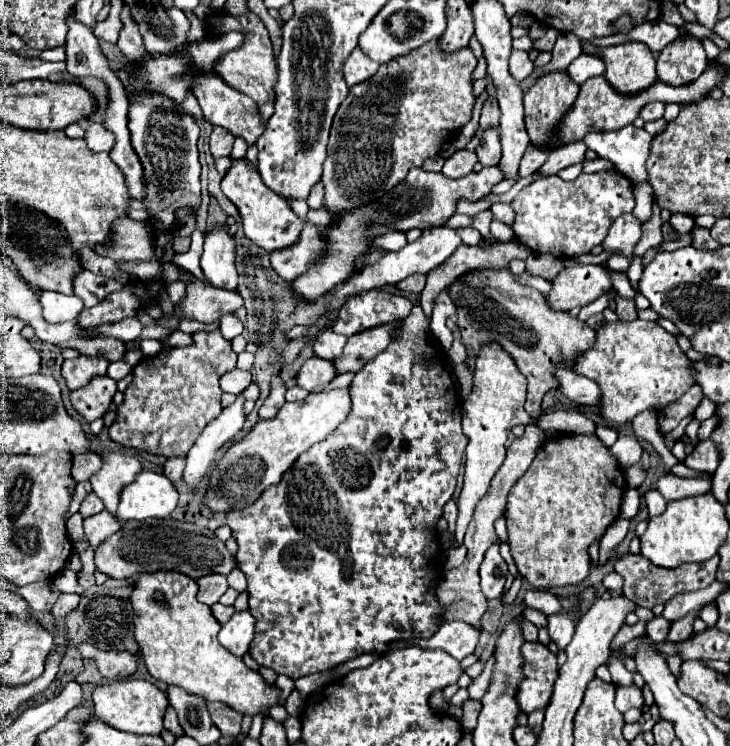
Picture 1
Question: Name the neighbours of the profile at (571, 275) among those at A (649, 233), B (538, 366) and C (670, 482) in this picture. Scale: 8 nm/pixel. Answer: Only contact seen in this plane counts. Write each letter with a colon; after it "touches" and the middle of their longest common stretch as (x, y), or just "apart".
A: apart
B: touches (552, 308)
C: apart

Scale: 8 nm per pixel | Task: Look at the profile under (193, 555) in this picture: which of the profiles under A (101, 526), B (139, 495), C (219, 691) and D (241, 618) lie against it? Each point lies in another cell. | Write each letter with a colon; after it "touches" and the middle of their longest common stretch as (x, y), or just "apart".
A: touches (108, 536)
B: touches (145, 519)
C: touches (170, 570)
D: apart

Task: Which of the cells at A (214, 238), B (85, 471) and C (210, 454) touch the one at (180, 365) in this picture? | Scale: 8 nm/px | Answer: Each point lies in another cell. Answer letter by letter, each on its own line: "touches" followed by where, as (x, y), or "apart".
A: apart
B: apart
C: touches (203, 429)

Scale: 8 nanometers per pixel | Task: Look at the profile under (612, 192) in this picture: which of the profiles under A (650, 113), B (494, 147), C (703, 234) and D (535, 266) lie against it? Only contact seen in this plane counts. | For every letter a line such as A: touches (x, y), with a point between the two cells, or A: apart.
A: apart
B: apart
C: apart
D: touches (550, 253)

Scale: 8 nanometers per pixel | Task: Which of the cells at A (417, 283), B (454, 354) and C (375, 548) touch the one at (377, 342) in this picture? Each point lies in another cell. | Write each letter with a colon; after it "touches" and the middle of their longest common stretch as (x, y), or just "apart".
A: apart
B: apart
C: touches (382, 350)

